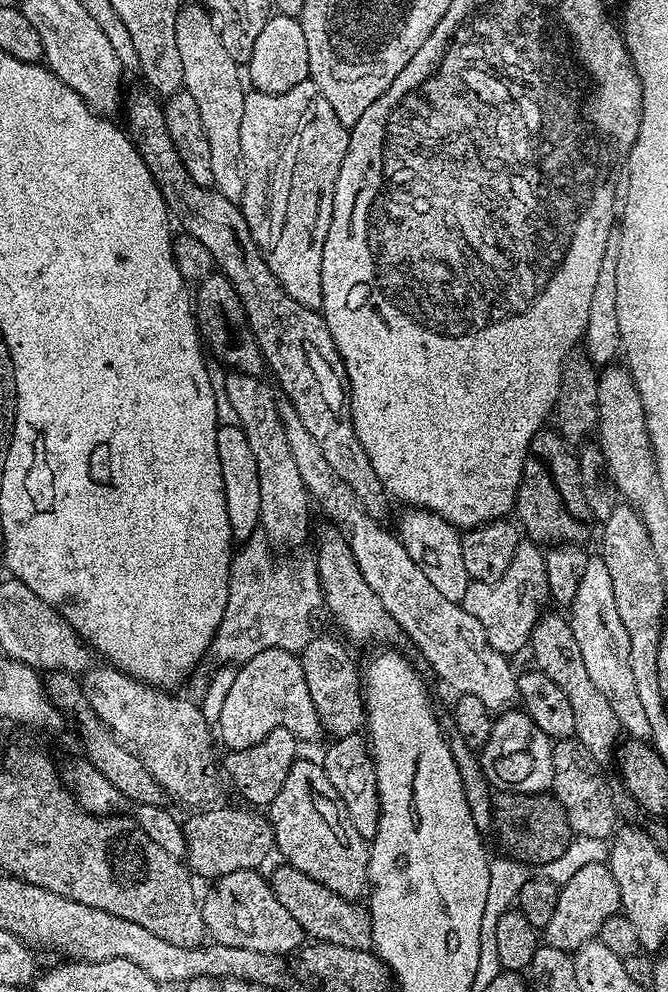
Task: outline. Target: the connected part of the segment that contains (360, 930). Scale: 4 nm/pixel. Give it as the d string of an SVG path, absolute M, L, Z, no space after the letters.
M292 862L278 865L270 875L270 883L274 898L282 902L282 907L313 941L334 942L334 946L350 946L354 950L372 944L372 918L363 903L342 898L334 890L322 886L322 882L314 882L310 874L302 874Z

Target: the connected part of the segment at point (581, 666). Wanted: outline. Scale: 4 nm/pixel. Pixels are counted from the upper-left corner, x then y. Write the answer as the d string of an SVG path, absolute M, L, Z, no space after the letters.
M545 614L540 617L539 622L534 626L530 641L530 653L536 659L535 667L546 678L554 678L558 686L562 689L562 694L566 694L566 699L570 701L570 707L574 710L574 730L575 739L590 750L590 754L602 766L613 763L618 752L618 745L622 740L622 729L618 720L618 714L614 714L613 707L594 686L594 681L590 678L590 673L586 671L586 661L582 658L582 650L574 638L574 630L567 619L560 616Z

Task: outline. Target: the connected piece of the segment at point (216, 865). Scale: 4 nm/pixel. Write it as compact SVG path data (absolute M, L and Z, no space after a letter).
M248 806L212 807L193 811L196 813L188 821L183 821L187 867L197 877L209 876L209 881L212 882L226 874L234 874L234 870L259 869L259 864L271 854L272 847L276 844L272 821L263 811L253 810Z

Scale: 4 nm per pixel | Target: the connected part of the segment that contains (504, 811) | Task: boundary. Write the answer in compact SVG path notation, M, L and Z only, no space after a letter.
M502 792L492 796L492 822L496 836L509 857L524 864L552 864L574 841L562 802L548 792Z

